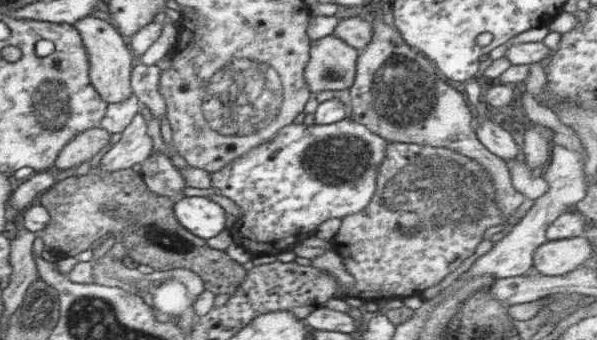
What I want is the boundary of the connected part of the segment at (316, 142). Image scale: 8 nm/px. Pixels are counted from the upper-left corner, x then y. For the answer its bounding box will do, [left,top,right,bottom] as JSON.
[210,118,387,255]

